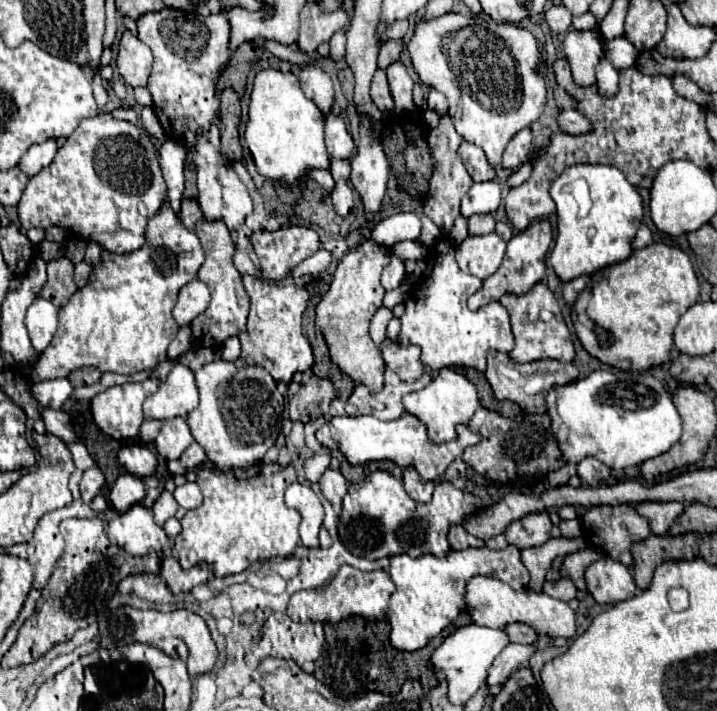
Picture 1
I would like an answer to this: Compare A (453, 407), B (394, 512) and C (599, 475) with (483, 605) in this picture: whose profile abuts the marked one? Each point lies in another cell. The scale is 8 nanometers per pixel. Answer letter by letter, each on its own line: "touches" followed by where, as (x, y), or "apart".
A: apart
B: apart
C: apart

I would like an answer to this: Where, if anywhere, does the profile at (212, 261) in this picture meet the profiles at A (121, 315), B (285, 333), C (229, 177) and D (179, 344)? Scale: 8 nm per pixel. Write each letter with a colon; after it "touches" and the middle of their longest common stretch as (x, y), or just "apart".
A: touches (198, 239)
B: touches (246, 293)
C: touches (211, 221)
D: touches (192, 336)

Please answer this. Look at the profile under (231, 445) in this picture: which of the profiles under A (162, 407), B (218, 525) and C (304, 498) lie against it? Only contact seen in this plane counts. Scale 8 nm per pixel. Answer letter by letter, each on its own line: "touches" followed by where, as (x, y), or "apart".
A: touches (198, 395)
B: touches (239, 467)
C: apart

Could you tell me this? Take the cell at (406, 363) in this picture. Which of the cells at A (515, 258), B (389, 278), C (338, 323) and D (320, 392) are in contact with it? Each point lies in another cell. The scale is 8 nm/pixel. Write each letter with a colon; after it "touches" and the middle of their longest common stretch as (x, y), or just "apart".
A: apart
B: apart
C: touches (383, 360)
D: apart

